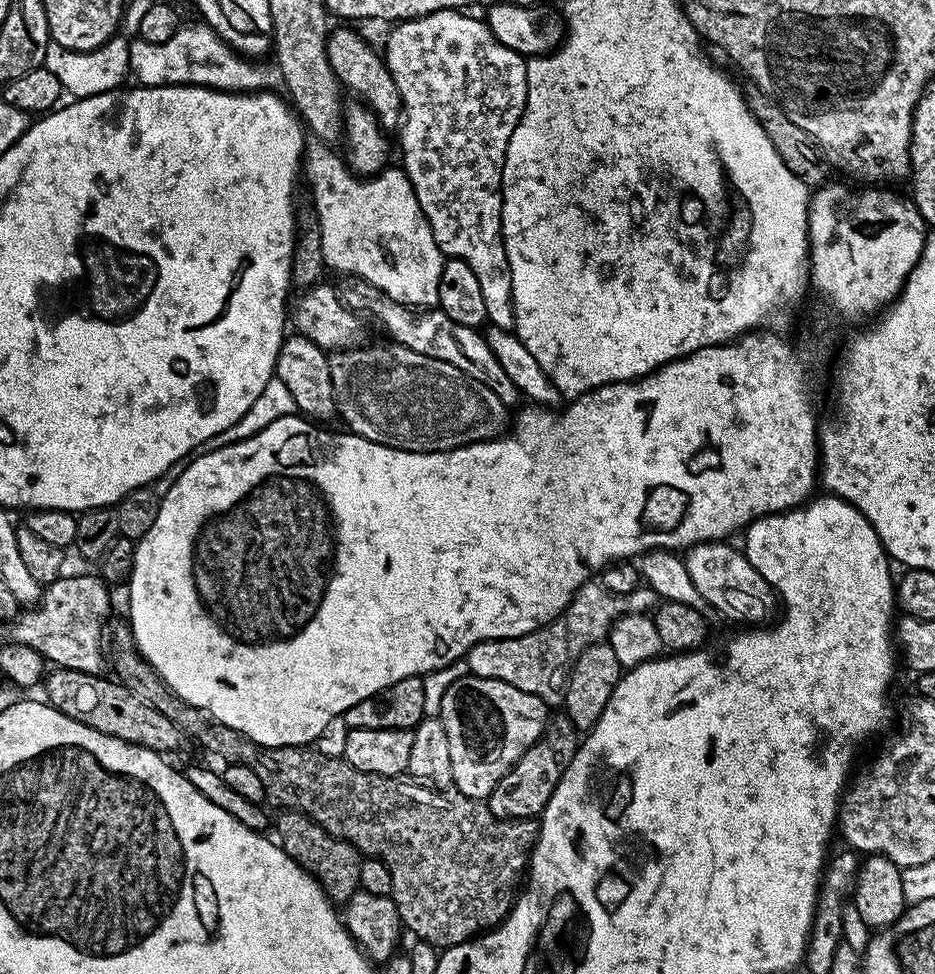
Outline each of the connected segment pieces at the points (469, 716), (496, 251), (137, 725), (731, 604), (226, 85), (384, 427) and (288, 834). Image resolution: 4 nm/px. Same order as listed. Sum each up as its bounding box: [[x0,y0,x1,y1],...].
[[438,674,550,800],[382,8,528,329],[42,667,185,754],[683,540,778,626],[128,23,278,92],[329,343,509,452],[274,810,362,902]]

